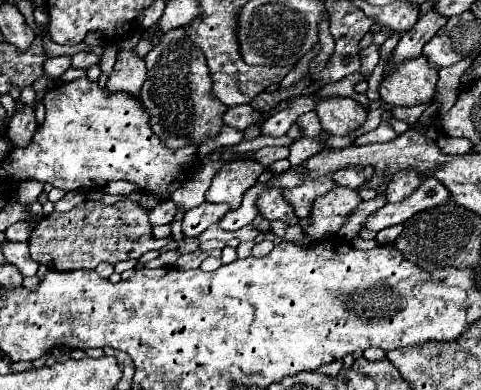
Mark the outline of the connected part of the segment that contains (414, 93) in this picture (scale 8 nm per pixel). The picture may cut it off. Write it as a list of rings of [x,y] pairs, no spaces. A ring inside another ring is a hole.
[[[426,57],[410,59],[396,71],[388,69],[380,83],[380,97],[394,107],[428,105],[436,95],[438,69],[430,67]]]

